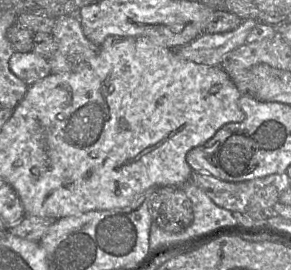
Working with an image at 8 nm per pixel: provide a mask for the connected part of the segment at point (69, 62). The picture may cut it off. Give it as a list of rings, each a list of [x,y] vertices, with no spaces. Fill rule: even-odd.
[[[77,16],[55,18],[52,34],[58,42],[58,49],[48,59],[51,73],[75,71],[99,53],[100,46],[86,38]]]

